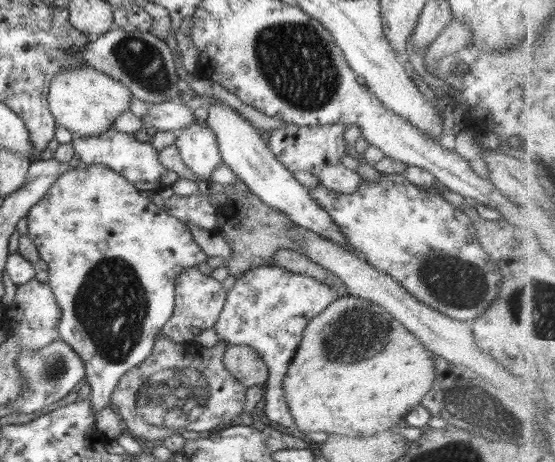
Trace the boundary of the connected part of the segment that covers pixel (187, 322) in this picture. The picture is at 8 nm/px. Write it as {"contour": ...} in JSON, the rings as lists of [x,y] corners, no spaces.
{"contour":[[[197,266],[184,269],[176,277],[174,313],[162,327],[159,337],[167,337],[176,343],[191,343],[195,337],[194,329],[200,329],[201,332],[215,328],[226,300],[227,292],[223,289],[222,283],[202,275]]]}

